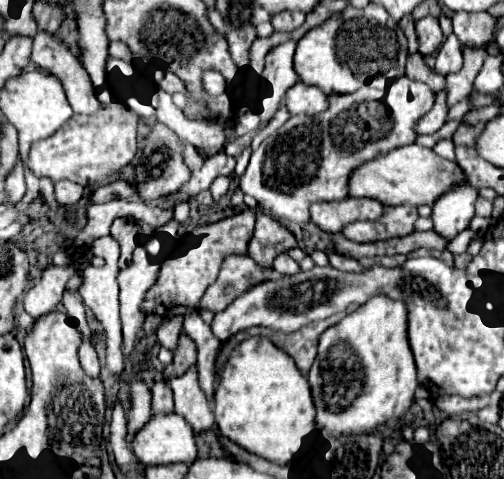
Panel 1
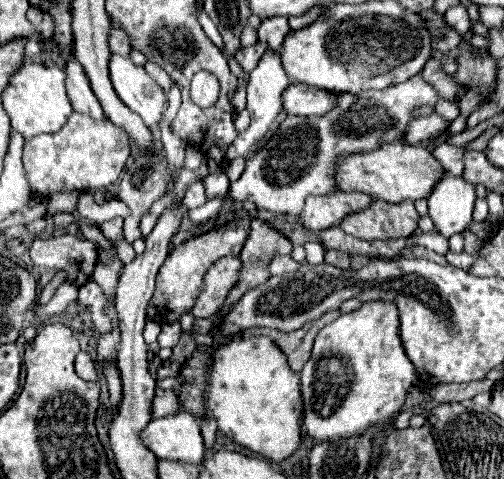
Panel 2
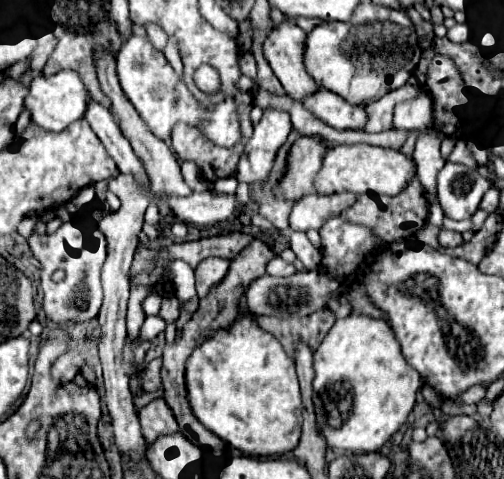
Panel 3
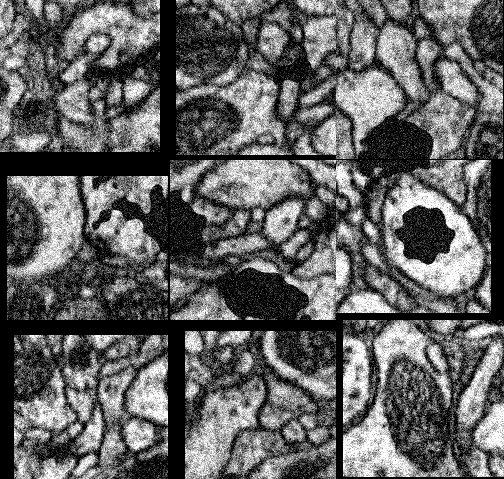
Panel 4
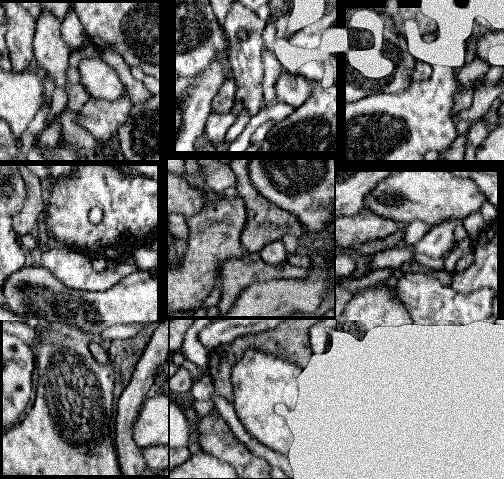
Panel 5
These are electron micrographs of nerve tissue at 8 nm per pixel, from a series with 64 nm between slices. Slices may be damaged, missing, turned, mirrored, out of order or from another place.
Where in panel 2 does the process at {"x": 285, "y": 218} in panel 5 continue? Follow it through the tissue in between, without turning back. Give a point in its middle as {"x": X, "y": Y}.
{"x": 263, "y": 245}

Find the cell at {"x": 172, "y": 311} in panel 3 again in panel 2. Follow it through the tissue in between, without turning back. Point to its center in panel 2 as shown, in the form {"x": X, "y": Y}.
{"x": 169, "y": 337}

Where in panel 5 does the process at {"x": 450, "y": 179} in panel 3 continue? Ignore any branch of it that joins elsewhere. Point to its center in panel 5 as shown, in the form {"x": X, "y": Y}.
{"x": 440, "y": 240}

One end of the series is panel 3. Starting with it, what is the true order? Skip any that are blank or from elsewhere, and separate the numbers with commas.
3, 2, 1, 4, 5

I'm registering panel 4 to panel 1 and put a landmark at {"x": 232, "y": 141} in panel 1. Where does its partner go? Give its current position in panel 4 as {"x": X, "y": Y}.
{"x": 74, "y": 477}

